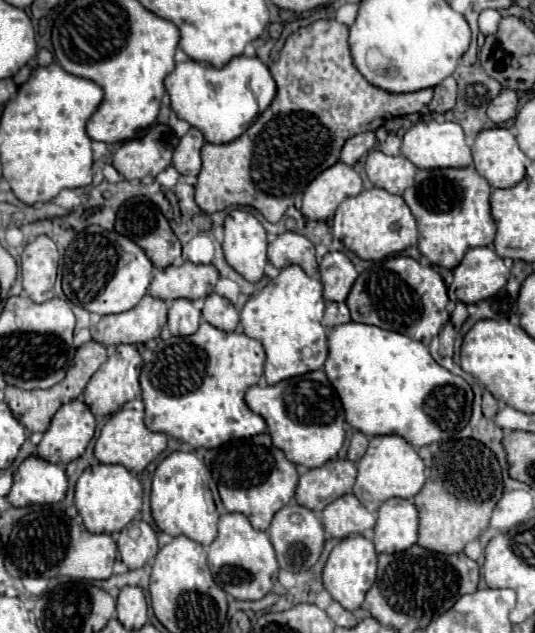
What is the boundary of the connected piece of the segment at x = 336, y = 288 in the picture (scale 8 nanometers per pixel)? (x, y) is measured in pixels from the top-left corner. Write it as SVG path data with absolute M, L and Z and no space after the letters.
M328 251L320 261L320 279L326 301L346 301L358 273L352 261L340 251Z

